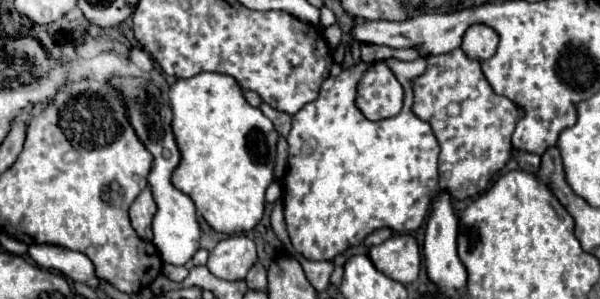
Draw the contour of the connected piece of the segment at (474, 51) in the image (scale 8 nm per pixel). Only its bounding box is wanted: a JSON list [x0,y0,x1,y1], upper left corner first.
[462,23,498,59]

